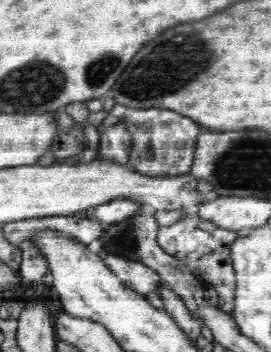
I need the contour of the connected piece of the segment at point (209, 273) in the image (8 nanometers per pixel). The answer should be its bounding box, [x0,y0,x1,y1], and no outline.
[159,210,243,313]

